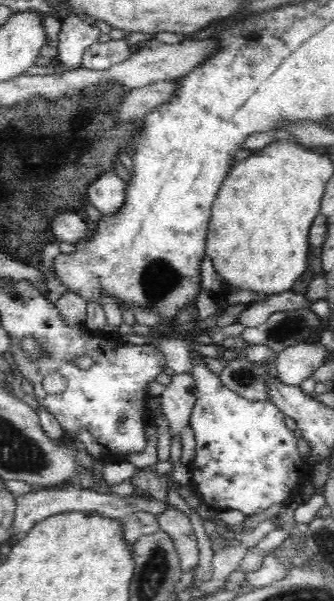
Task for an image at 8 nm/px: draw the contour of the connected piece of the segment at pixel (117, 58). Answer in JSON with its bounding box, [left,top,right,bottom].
[81,39,130,70]

